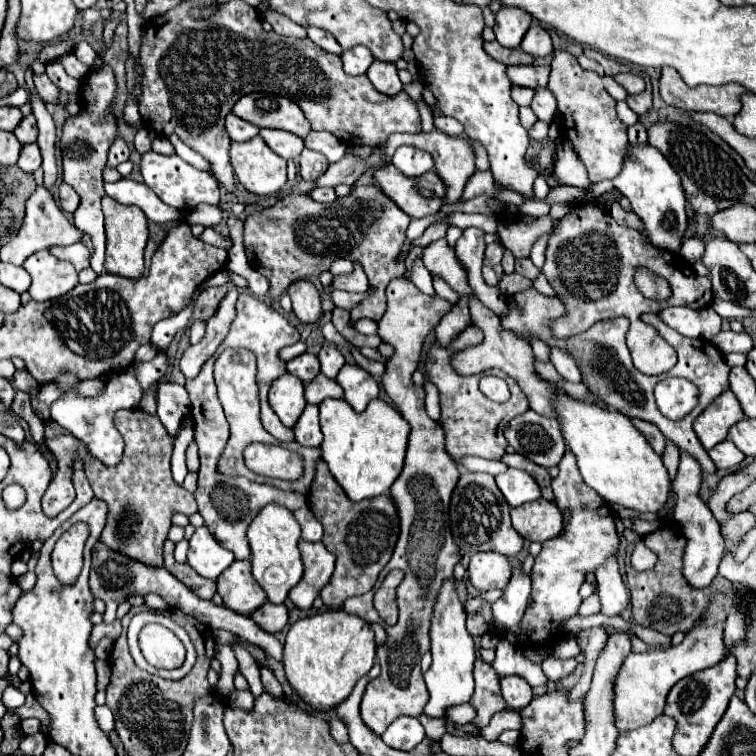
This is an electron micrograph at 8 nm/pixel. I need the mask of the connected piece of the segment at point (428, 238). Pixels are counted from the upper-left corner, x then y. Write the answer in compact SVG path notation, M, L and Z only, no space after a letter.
M437 223L437 225L431 225L417 241L413 241L413 245L421 245L421 247L425 247L425 245L429 245L431 241L435 241L435 239L443 239L445 237L445 231L447 231L447 223Z

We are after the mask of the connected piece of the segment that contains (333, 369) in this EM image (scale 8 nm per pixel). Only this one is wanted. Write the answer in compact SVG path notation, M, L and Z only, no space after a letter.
M325 345L325 347L319 351L317 357L319 357L319 361L321 361L321 373L323 373L325 377L329 377L329 379L335 379L337 373L339 373L339 369L345 365L343 355L341 355L339 349L333 347L333 345Z

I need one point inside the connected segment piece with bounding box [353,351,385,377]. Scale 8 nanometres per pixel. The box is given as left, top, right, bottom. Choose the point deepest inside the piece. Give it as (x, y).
(376, 369)

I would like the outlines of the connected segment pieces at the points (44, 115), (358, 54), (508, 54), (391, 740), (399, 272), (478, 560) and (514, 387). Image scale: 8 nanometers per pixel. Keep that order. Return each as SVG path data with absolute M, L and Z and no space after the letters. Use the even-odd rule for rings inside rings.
M27 69L25 71L25 83L27 89L31 93L31 107L33 107L33 115L37 117L38 137L37 145L42 156L41 167L45 171L45 187L51 187L55 183L57 177L57 165L55 165L55 125L53 119L49 115L49 111L45 109L43 99L39 97L39 93L33 87L33 71Z
M353 47L353 49L345 51L341 55L341 59L343 59L345 73L349 73L349 75L363 75L369 69L367 65L371 65L375 57L371 55L371 51L367 47Z
M497 41L485 43L485 51L495 61L501 61L505 65L531 65L533 63L533 57L527 55L523 49L507 49L507 47L501 47Z
M399 717L395 719L385 733L381 735L381 739L399 751L413 751L425 737L425 731L421 727L421 723L415 717Z
M355 185L349 195L337 197L335 203L315 203L307 195L289 193L279 203L267 209L253 211L243 225L243 247L249 265L269 279L269 299L279 299L287 285L295 279L319 275L329 269L335 259L357 261L369 277L373 293L355 309L369 311L363 317L379 321L387 309L387 285L407 275L401 247L411 217L403 213L393 199L389 199L377 185Z
M475 553L469 561L467 573L477 591L505 589L511 577L511 563L501 553Z
M469 325L467 329L463 329L447 347L441 347L437 341L431 345L427 359L425 359L425 371L431 383L437 385L439 395L441 395L441 427L445 431L445 449L451 455L451 459L459 465L463 457L475 455L475 457L485 457L485 459L501 459L507 451L507 439L503 437L503 427L515 417L521 415L529 409L529 401L525 397L525 393L519 389L519 385L509 379L501 369L487 369L481 375L471 375L471 377L463 377L457 375L451 365L449 359L455 351L465 349L473 343L481 343L483 339L483 331L479 331L479 327ZM483 375L497 375L505 381L509 381L509 389L511 389L511 399L507 403L489 403L489 399L479 391L479 379Z

